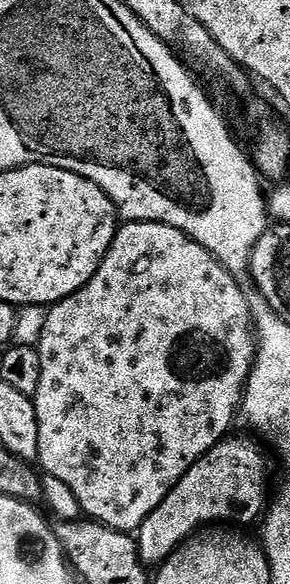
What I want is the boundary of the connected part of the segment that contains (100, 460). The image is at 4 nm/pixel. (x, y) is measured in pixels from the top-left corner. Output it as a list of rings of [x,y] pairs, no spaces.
[[[128,220],[116,228],[113,243],[109,247],[106,257],[103,258],[103,262],[97,267],[93,279],[89,279],[89,283],[85,287],[81,287],[73,295],[69,295],[65,300],[58,301],[57,304],[47,309],[45,327],[41,332],[40,341],[37,346],[39,354],[41,355],[41,383],[37,383],[37,391],[33,398],[36,407],[38,438],[40,440],[39,458],[37,461],[41,469],[41,464],[43,464],[42,472],[44,474],[56,476],[57,479],[61,479],[62,483],[65,483],[73,491],[73,494],[77,497],[77,501],[80,503],[82,512],[90,520],[97,521],[101,525],[107,525],[111,529],[116,529],[122,533],[134,534],[141,527],[141,523],[145,523],[147,516],[163,502],[165,495],[169,495],[169,491],[173,491],[173,487],[177,487],[177,483],[189,471],[189,467],[193,467],[193,463],[200,461],[218,441],[224,440],[232,432],[231,424],[234,423],[235,417],[237,421],[237,414],[240,412],[243,404],[243,391],[247,387],[247,380],[251,374],[251,368],[255,365],[255,350],[257,348],[255,331],[251,319],[251,308],[247,302],[247,293],[235,281],[238,281],[236,274],[230,273],[212,253],[205,251],[205,247],[201,247],[201,243],[197,243],[189,235],[177,231],[177,227],[169,227],[165,223],[157,223],[156,221]]]

